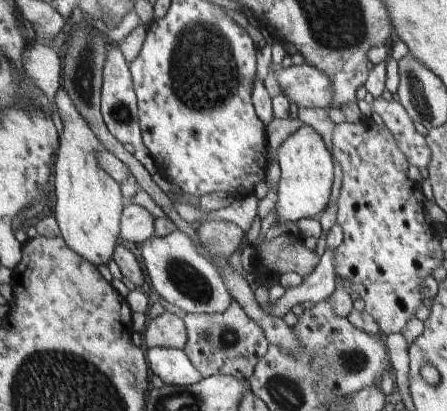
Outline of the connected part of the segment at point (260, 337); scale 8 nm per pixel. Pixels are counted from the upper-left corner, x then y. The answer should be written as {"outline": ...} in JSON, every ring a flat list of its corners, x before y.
{"outline":[[235,299,223,313,188,313,184,320,188,327,188,342,184,350,204,378,229,374,249,381,257,364,267,355,270,348,263,329,251,317,247,317,244,307]]}

